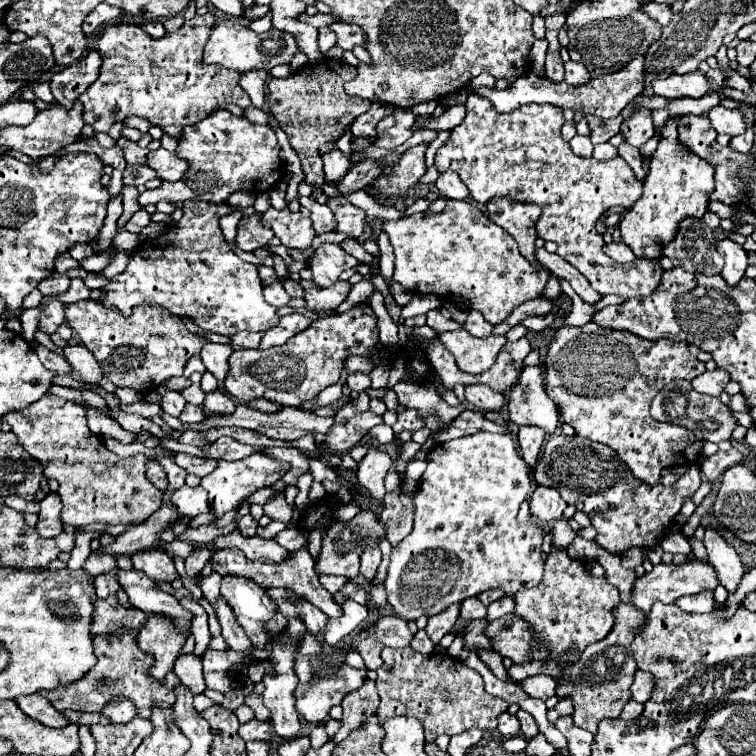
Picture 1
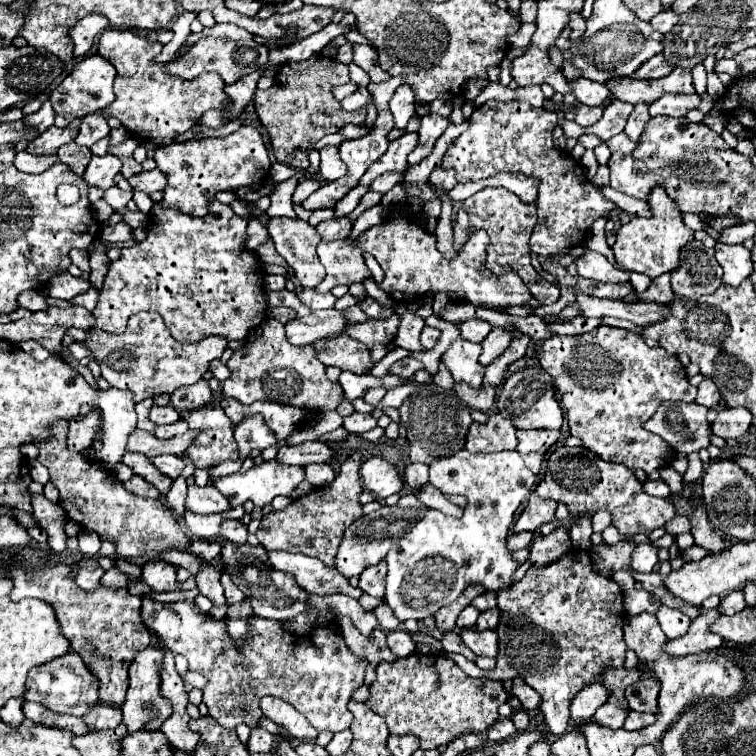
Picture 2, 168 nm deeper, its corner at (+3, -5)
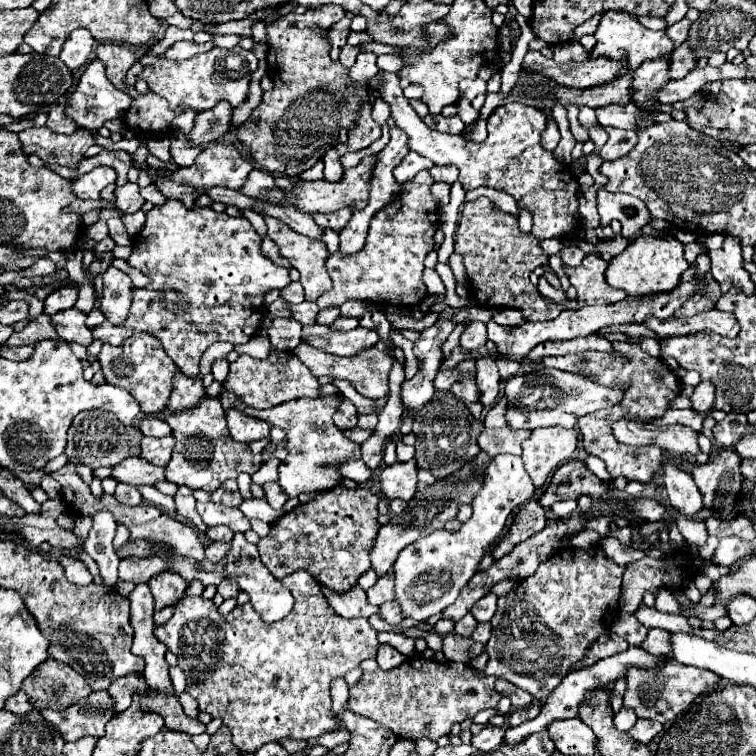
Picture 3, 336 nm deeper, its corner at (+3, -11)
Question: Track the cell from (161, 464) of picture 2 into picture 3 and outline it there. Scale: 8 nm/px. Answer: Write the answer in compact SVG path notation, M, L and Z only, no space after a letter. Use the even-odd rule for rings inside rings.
M132 457L124 459L124 463L116 465L112 471L112 477L118 479L120 483L130 483L130 485L156 485L158 481L164 481L164 467L158 467L144 457Z

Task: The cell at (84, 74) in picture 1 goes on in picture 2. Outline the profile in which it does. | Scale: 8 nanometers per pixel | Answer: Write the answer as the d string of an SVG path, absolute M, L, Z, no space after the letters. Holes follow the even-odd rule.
M92 55L82 59L80 63L76 63L76 67L72 69L72 73L52 91L52 107L58 115L62 115L64 119L72 121L72 119L82 119L90 113L102 111L106 109L114 99L114 91L112 91L112 83L116 77L116 69L112 63L108 63L104 57L100 55Z

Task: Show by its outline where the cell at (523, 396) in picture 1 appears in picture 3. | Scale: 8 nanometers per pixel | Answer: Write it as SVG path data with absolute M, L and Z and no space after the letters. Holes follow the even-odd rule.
M550 369L550 373L526 373L516 375L506 381L504 395L508 399L506 407L506 421L512 429L538 429L538 427L574 427L576 419L598 411L608 409L620 401L622 391L618 387L604 387L598 383L592 383L588 377L566 373L558 369Z

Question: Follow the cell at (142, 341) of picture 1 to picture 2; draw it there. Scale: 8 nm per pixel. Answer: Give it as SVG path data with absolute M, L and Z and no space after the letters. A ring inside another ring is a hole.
M138 313L136 319L130 319L122 335L90 329L84 345L92 351L94 359L100 363L102 377L112 387L132 391L134 401L138 403L162 393L172 395L176 389L200 381L202 375L208 371L210 361L222 357L228 339L214 335L194 345L180 345L168 333L168 327L164 325L158 313Z

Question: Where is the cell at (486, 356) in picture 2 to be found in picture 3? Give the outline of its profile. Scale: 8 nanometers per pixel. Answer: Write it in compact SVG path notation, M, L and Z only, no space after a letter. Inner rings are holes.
M486 355L486 357L478 357L476 359L476 383L480 387L480 403L482 405L492 405L498 397L498 383L500 383L500 375L498 375L498 367L496 367L496 357Z

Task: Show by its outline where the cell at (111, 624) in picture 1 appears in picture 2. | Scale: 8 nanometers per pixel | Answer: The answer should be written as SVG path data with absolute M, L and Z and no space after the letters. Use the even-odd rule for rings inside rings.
M10 559L6 561L6 571L14 581L14 591L10 593L14 601L20 601L20 597L34 597L54 607L56 621L62 635L70 643L70 651L80 653L88 669L92 669L92 675L100 681L100 701L120 707L128 689L128 667L132 665L132 657L136 657L136 653L146 649L152 641L150 633L140 621L142 597L130 595L124 587L114 589L106 585L100 585L94 591L84 591L74 583L74 579L70 579L72 569L64 561L48 561L40 567L26 567L24 563Z

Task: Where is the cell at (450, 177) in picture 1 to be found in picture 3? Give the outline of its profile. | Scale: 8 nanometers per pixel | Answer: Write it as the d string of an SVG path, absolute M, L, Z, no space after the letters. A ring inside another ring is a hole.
M444 165L444 167L432 167L430 169L430 175L434 181L444 181L444 183L454 183L458 179L458 169L452 167L452 165Z

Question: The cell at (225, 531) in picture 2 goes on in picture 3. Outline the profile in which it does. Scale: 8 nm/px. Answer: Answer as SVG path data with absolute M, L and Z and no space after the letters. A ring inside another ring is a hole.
M218 525L218 527L212 527L212 529L206 529L206 537L208 537L210 541L230 543L232 537L234 537L234 533L232 533L232 529L228 529L228 527L224 527L224 525Z

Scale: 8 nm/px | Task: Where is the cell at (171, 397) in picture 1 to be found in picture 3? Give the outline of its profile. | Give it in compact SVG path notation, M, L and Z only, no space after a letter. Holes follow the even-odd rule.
M146 417L142 419L142 425L140 425L140 431L144 435L150 435L150 437L166 437L172 433L170 425L158 417Z

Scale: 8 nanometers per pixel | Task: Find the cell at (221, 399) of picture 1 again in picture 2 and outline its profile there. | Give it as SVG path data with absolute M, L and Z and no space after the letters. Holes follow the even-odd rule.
M200 381L196 385L178 389L170 395L170 407L174 407L176 411L190 411L190 409L198 409L200 405L208 405L212 401L212 391L208 387L208 381Z

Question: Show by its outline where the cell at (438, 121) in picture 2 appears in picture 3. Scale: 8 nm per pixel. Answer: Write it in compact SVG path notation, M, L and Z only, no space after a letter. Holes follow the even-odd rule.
M426 115L424 117L424 123L442 133L460 134L460 131L464 129L464 123L460 121L460 117L442 117L442 115Z

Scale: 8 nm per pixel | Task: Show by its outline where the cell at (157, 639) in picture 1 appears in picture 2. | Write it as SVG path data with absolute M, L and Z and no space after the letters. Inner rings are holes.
M150 645L148 649L140 651L130 667L130 687L128 687L128 695L124 699L124 707L122 707L122 725L126 725L128 733L134 731L158 731L160 725L170 717L170 705L168 701L160 695L160 675L158 675L158 667L162 661L164 653L160 649L156 649L154 645Z

